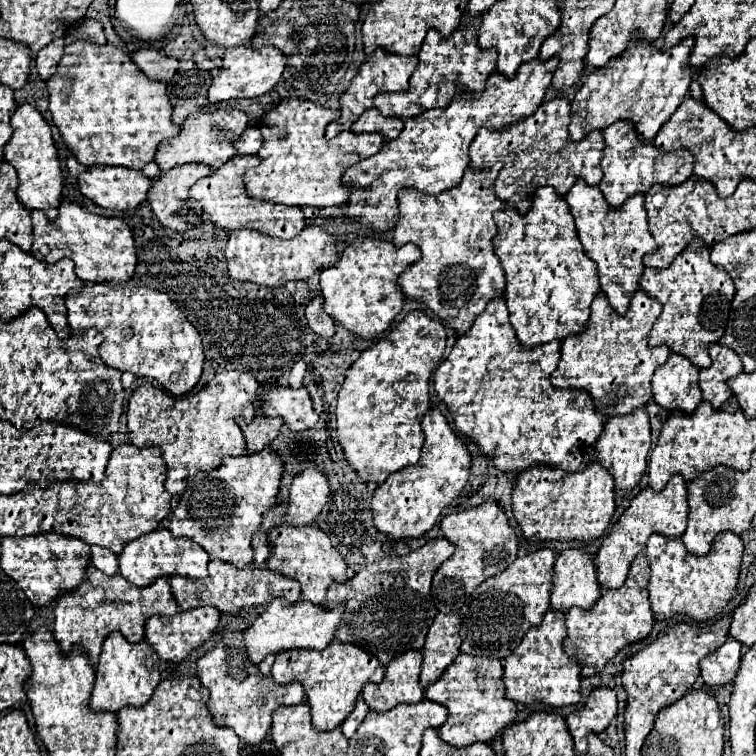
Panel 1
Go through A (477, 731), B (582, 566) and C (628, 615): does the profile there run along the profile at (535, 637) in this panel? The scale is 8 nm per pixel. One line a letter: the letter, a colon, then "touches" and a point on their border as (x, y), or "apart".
A: touches (505, 688)
B: touches (558, 609)
C: touches (565, 650)

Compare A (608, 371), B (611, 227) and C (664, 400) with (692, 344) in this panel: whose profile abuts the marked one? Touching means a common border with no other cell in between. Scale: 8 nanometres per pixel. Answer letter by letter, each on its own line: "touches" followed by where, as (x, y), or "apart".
A: touches (655, 320)
B: touches (640, 277)
C: touches (686, 357)

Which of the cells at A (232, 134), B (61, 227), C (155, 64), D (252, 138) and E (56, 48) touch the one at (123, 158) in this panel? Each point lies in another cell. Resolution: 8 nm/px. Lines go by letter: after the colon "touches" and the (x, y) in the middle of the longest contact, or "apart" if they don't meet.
A: touches (165, 139)
B: apart
C: touches (145, 73)
D: apart
E: touches (57, 64)

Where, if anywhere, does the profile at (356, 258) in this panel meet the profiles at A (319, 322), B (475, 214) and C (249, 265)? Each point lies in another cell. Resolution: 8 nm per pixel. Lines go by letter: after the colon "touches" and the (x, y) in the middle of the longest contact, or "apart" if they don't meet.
A: touches (325, 311)
B: touches (408, 265)
C: touches (334, 263)

